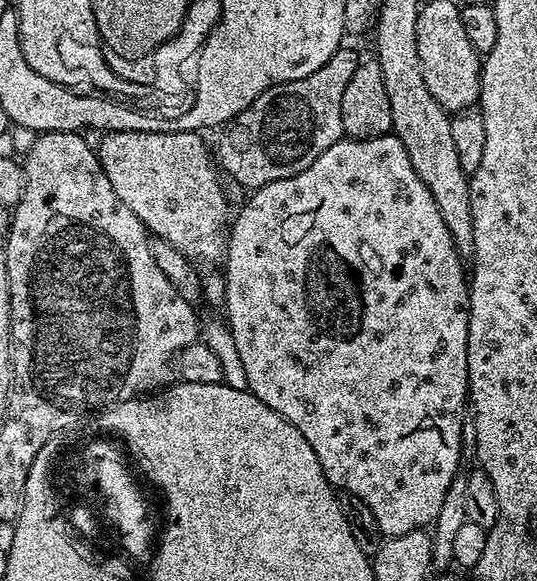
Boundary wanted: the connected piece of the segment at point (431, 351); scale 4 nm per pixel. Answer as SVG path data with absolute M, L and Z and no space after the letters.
M393 134L368 137L367 140L349 138L338 140L332 146L328 146L328 150L324 150L324 154L320 154L320 158L316 158L316 162L312 162L312 166L308 166L308 170L300 170L300 174L296 174L292 178L280 178L280 182L268 182L268 186L257 189L251 196L254 197L239 210L238 217L236 217L237 212L233 217L224 257L224 265L226 264L224 305L226 304L227 320L225 323L228 325L228 331L232 338L235 339L236 351L240 354L241 365L244 366L244 371L247 374L249 392L256 398L260 398L260 402L264 402L264 406L276 410L276 414L280 414L285 420L292 422L292 426L296 426L296 430L300 430L300 434L304 434L304 438L308 438L308 446L312 446L312 450L316 450L316 458L320 458L322 473L326 475L328 482L338 492L356 494L356 498L360 498L360 502L364 502L364 506L368 506L368 510L372 510L372 514L376 514L376 526L380 526L383 537L400 536L433 525L434 520L439 516L440 506L443 505L447 488L459 475L458 468L464 458L462 455L464 413L462 411L467 411L468 408L468 389L470 386L468 382L468 350L466 349L468 346L468 318L470 317L468 272L467 269L462 269L463 257L459 256L456 246L452 242L452 234L448 230L448 226L444 226L444 218L440 218L440 210L436 208L436 198L432 198L432 194L428 192L428 186L424 186L424 182L420 180L420 174L416 174L416 170L412 168L412 162L408 158L408 150L404 150L404 142L400 142L400 138Z

